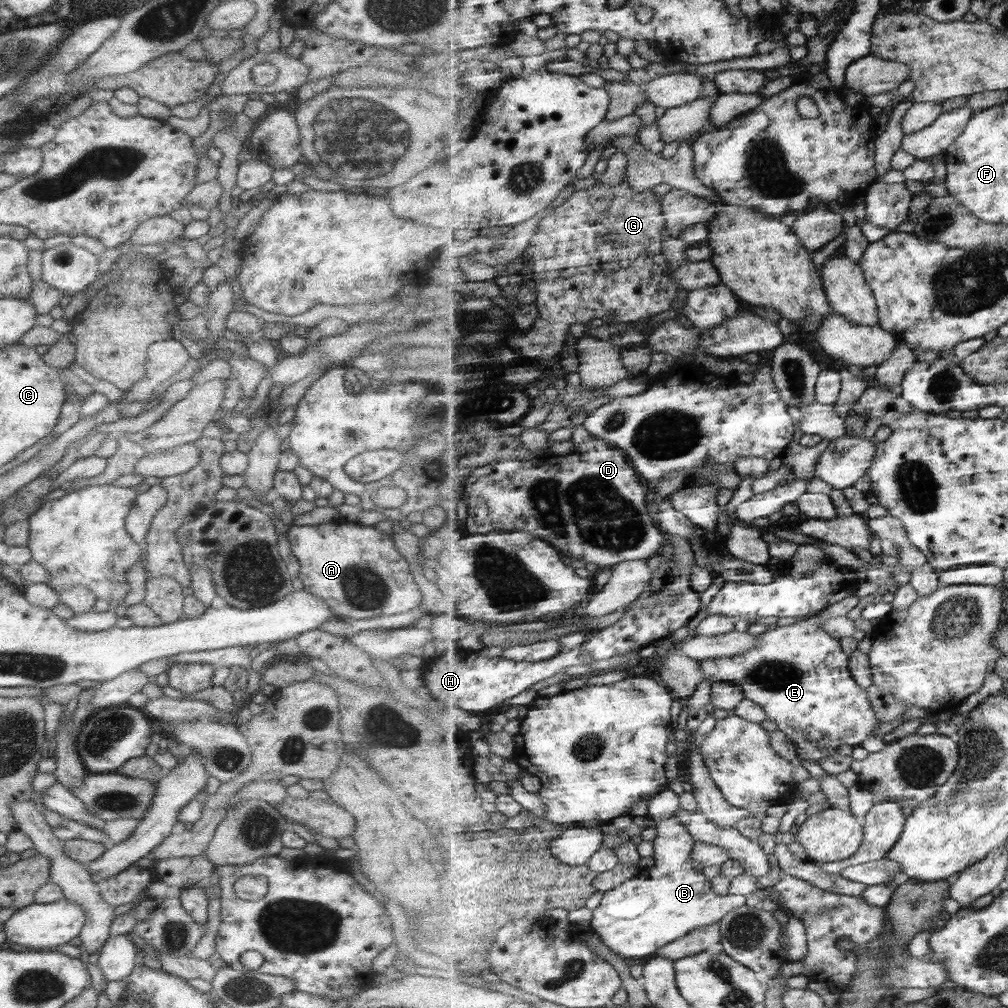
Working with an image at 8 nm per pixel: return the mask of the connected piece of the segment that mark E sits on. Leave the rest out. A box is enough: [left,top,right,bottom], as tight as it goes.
[701,595,881,764]

